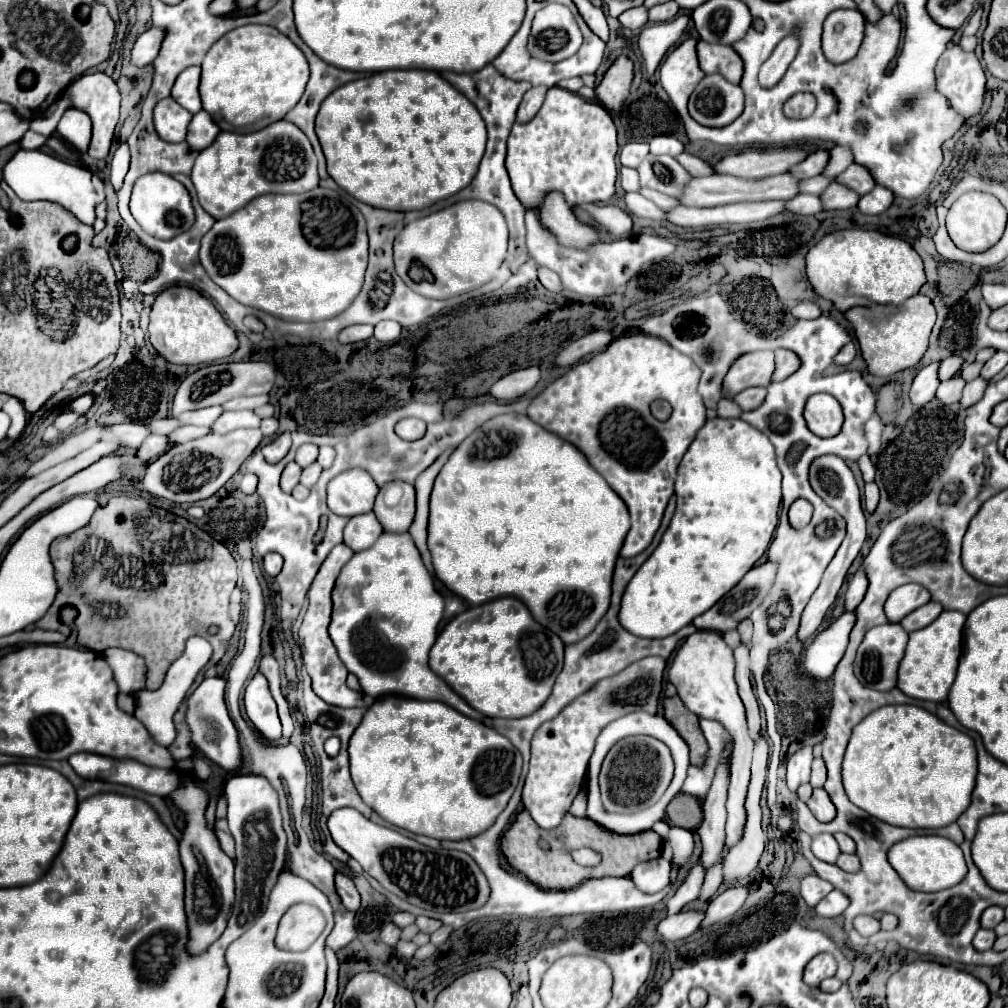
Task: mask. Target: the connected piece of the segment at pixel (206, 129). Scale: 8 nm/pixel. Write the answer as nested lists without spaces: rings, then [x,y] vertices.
[[[200,110],[198,114],[194,114],[194,118],[192,118],[190,126],[188,126],[186,142],[190,144],[192,150],[200,152],[200,150],[208,148],[214,142],[214,138],[218,136],[218,132],[220,132],[220,128],[210,118],[210,114],[204,112],[204,110]]]

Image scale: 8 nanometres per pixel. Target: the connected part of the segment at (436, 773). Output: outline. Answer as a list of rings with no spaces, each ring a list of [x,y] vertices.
[[[384,696],[364,714],[350,738],[350,772],[362,800],[388,824],[436,840],[464,840],[488,830],[506,808],[520,776],[522,756],[494,728],[472,720],[444,702]]]

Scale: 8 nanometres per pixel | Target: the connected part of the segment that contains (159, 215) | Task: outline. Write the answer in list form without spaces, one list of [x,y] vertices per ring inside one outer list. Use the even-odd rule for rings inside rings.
[[[164,172],[144,174],[136,180],[132,190],[132,200],[130,200],[130,212],[144,232],[160,240],[170,240],[186,232],[194,224],[194,208],[188,190],[184,188],[184,184],[180,184],[176,178]]]

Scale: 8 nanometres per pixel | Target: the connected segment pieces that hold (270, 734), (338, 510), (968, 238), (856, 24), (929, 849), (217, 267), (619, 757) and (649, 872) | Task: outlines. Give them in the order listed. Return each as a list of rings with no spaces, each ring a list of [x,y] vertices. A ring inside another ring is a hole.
[[[258,672],[244,694],[244,708],[254,724],[254,728],[266,738],[266,740],[278,740],[280,738],[280,720],[276,714],[276,702],[268,690],[266,678]]]
[[[352,468],[336,476],[328,484],[328,508],[338,516],[358,516],[372,512],[378,486],[374,478],[360,468]]]
[[[966,192],[950,206],[946,216],[946,230],[952,242],[968,252],[984,252],[992,248],[1002,238],[1004,226],[1006,226],[1006,208],[1000,204],[996,196],[986,192]]]
[[[834,10],[824,22],[822,50],[834,64],[856,56],[864,38],[864,16],[858,10]]]
[[[912,836],[900,840],[888,850],[888,862],[900,874],[902,882],[918,892],[938,892],[956,886],[968,872],[962,850],[942,836]]]
[[[314,188],[304,194],[264,194],[228,218],[214,222],[214,226],[202,238],[200,262],[220,288],[246,306],[290,322],[328,320],[344,312],[362,288],[368,266],[366,222],[354,204],[344,202],[338,192],[328,188]],[[306,210],[316,210],[312,212],[312,224],[316,224],[312,230],[318,236],[318,244],[304,236],[302,216]]]
[[[650,736],[626,738],[620,742],[620,748],[616,748],[616,754],[608,754],[604,758],[604,764],[600,770],[602,804],[608,812],[632,814],[632,812],[644,810],[656,804],[660,796],[666,792],[672,780],[672,772],[674,772],[674,762],[666,744]],[[606,766],[624,766],[624,768],[606,768]]]
[[[662,856],[652,862],[640,862],[630,876],[636,882],[638,890],[646,894],[660,892],[670,882],[670,862],[664,860]]]

